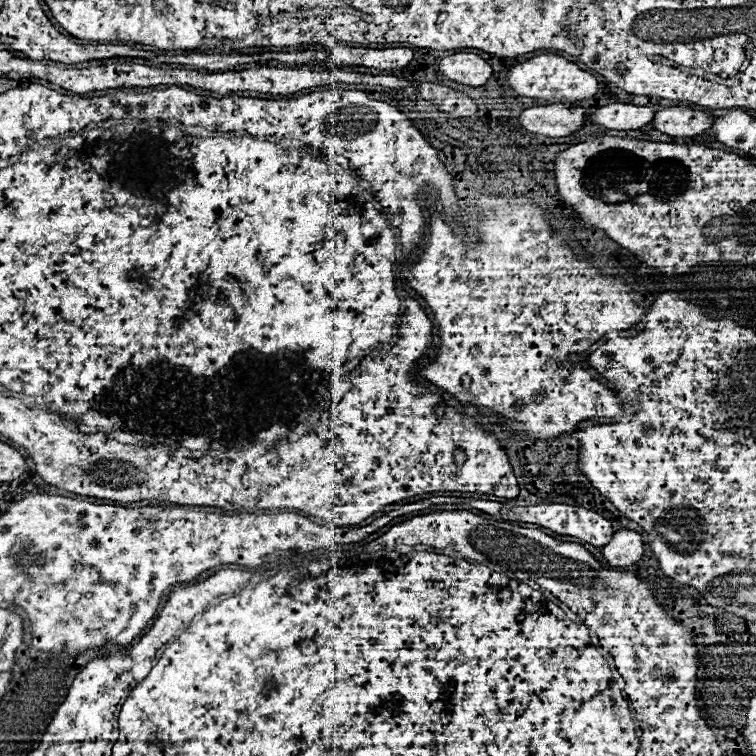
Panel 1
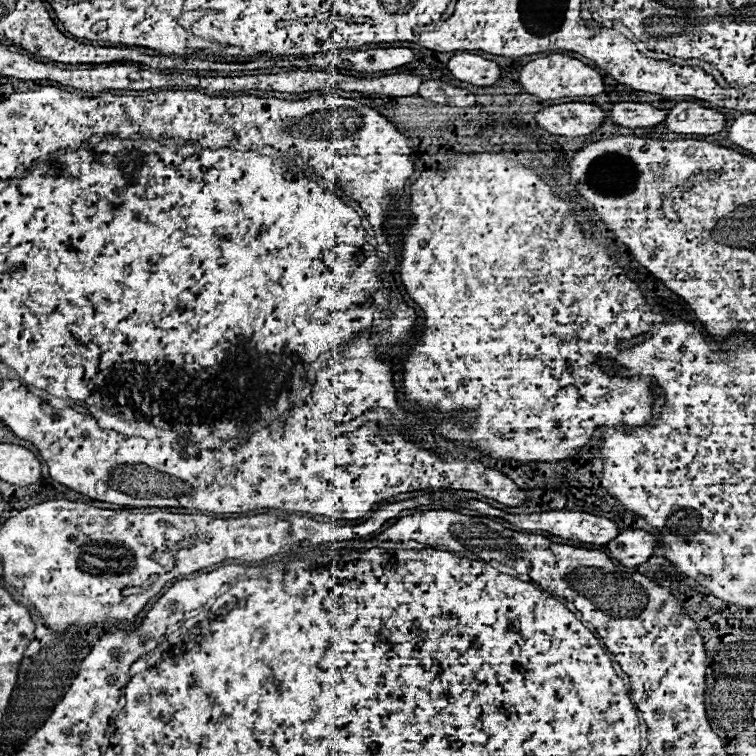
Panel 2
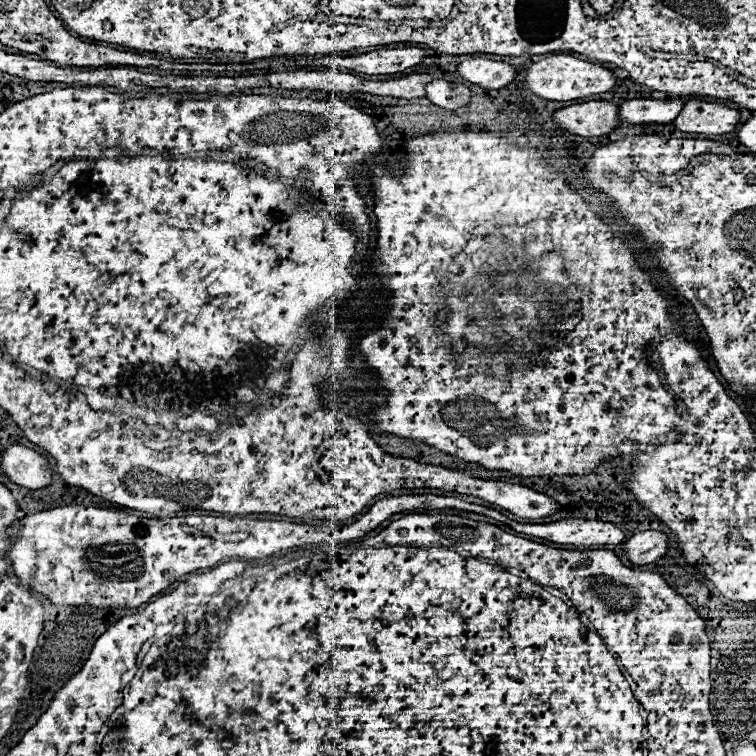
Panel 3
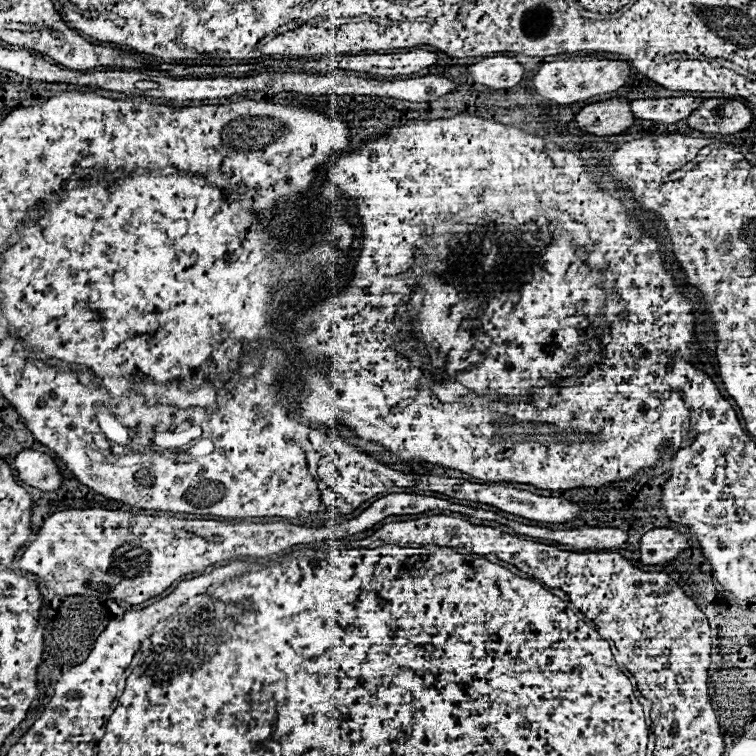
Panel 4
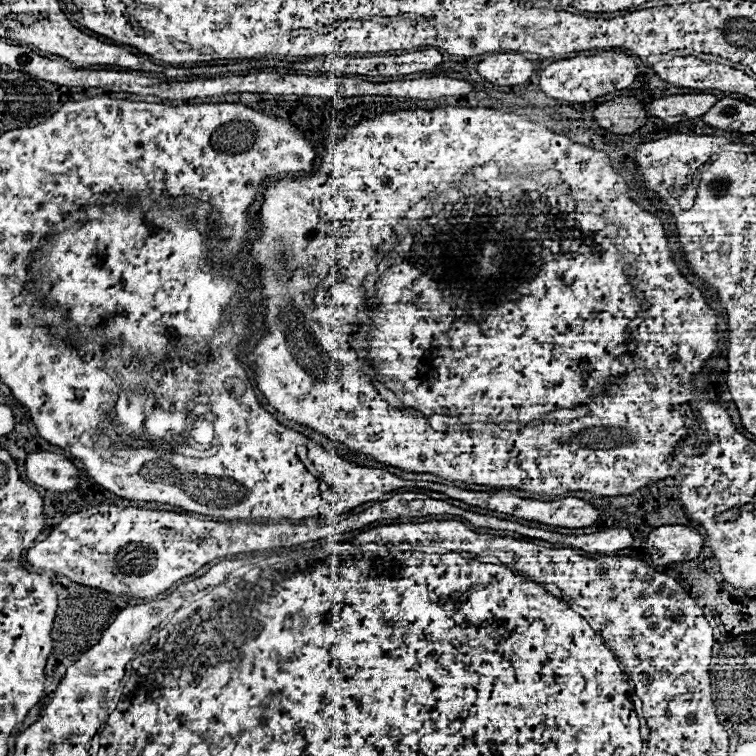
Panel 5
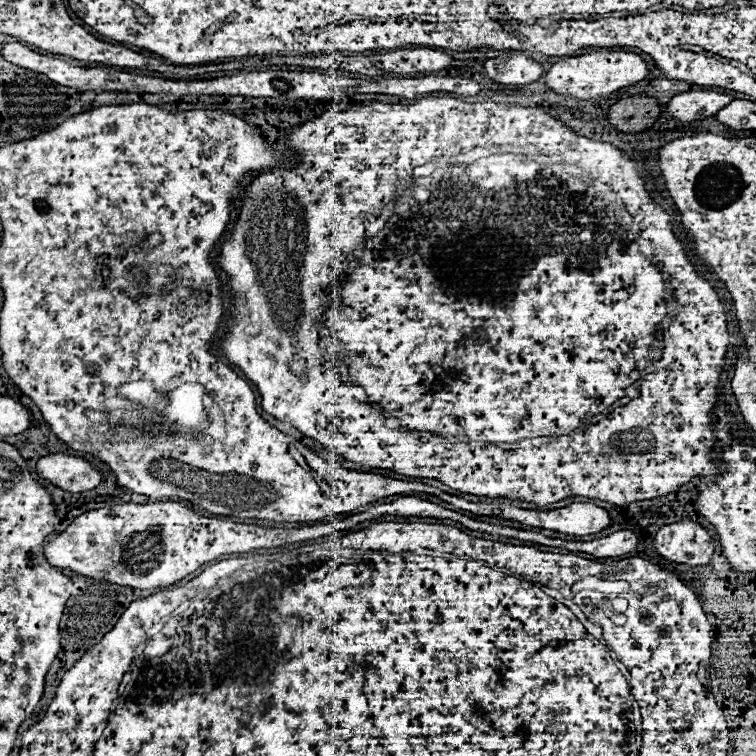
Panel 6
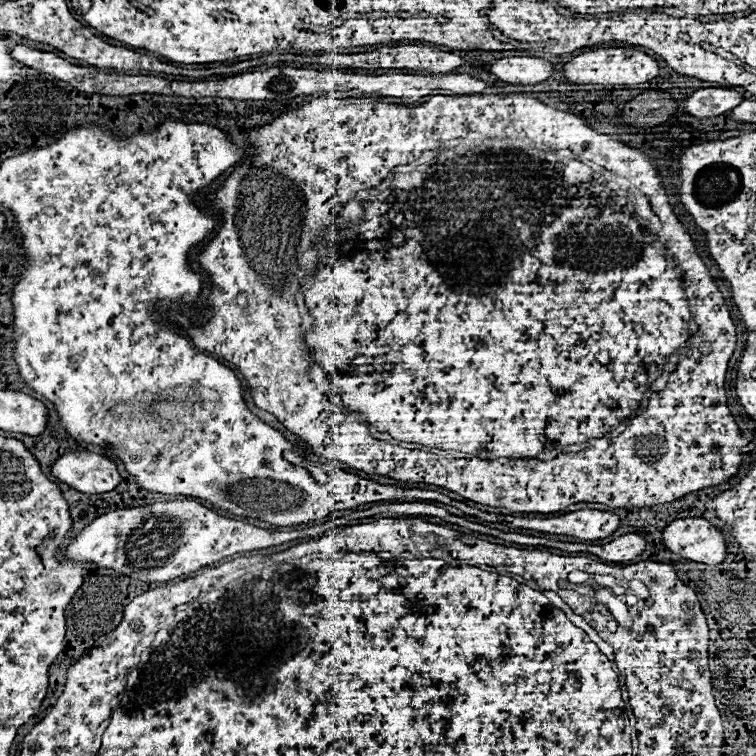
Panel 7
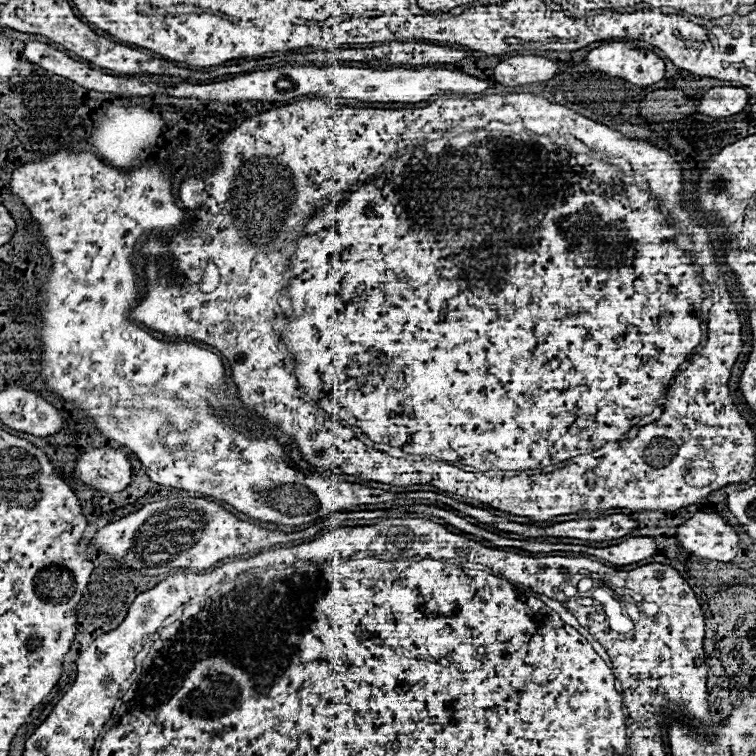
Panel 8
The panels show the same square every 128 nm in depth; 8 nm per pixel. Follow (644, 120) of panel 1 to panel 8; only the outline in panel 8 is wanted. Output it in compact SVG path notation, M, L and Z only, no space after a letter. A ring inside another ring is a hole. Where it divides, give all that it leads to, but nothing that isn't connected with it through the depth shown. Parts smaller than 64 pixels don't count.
M718 86L718 88L710 88L700 98L698 112L712 118L728 118L742 112L748 106L748 100L750 100L750 94L746 92L746 88Z

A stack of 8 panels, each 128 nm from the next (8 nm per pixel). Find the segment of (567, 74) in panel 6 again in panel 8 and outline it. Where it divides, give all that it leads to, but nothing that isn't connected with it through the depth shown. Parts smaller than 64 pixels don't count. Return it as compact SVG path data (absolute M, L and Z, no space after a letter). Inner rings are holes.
M610 42L594 48L588 54L586 64L604 74L624 78L636 86L656 84L666 72L662 58L658 58L654 52L634 50L626 42Z

